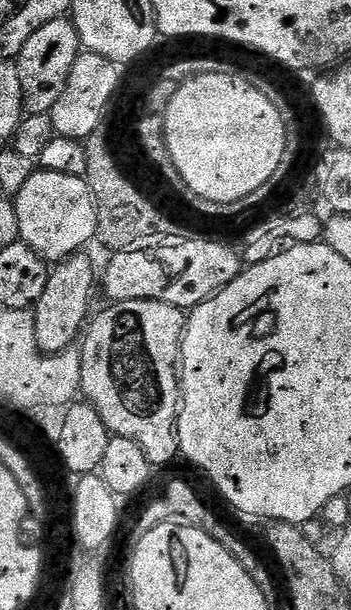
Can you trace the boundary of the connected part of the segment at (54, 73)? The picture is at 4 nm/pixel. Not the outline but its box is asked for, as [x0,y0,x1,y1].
[16,18,82,114]

